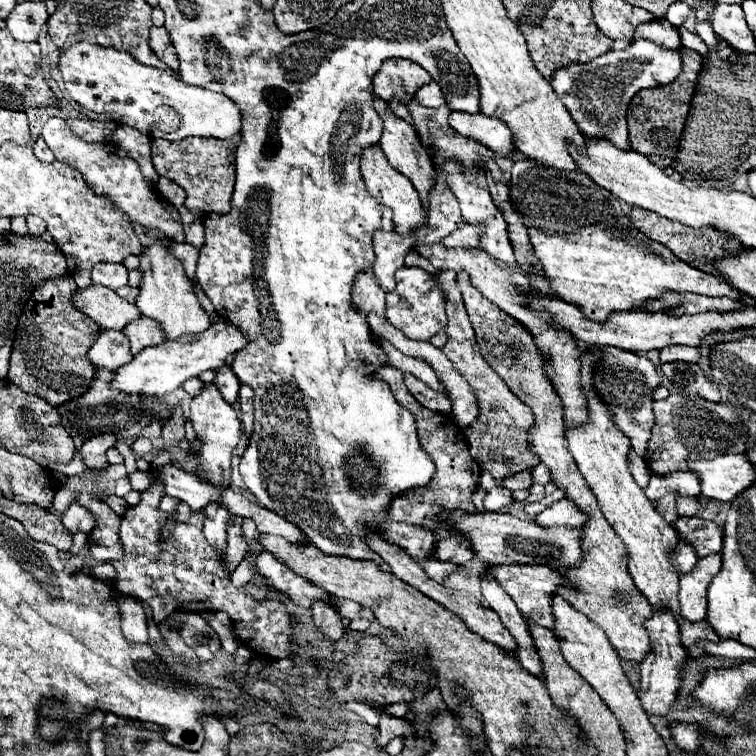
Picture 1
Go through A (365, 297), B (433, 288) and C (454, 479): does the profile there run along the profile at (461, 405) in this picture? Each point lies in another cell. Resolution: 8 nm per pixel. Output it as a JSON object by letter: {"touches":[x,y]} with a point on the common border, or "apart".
{"A":{"touches":[377,312]},"B":{"touches":[403,332]},"C":{"touches":[455,421]}}

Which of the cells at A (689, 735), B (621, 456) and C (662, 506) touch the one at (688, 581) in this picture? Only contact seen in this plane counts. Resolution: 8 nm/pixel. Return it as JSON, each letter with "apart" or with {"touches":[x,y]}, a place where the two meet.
{"A":"apart","B":{"touches":[679,605]},"C":"apart"}

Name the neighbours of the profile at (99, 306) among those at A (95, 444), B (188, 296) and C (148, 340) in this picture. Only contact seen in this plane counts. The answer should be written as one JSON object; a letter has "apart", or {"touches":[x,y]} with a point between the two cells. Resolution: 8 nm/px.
{"A":"apart","B":{"touches":[137,308]},"C":{"touches":[131,321]}}

